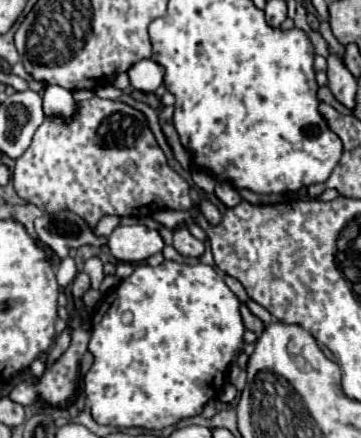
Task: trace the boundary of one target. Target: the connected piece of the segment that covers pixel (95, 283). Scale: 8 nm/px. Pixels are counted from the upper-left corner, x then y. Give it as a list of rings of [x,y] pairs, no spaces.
[[[92,257],[84,263],[84,271],[90,275],[92,279],[92,289],[98,289],[102,279],[104,279],[104,271],[102,271],[102,261],[98,257]]]

